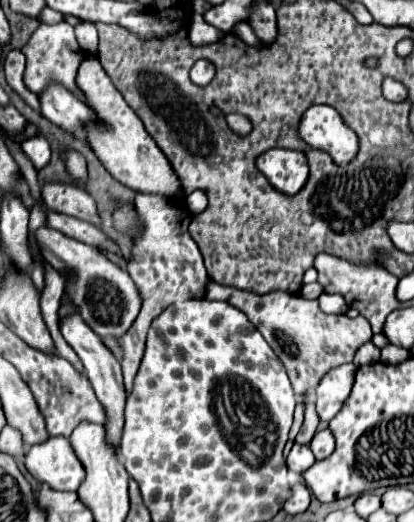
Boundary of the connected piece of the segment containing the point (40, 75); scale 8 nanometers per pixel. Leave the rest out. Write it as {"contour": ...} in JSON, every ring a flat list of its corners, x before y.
{"contour":[[62,20,58,24,40,24,38,30,32,34,32,38,22,46,22,52,26,56,24,86,30,92,38,94,38,90,42,90,42,86,46,86,46,82,50,82,50,78,58,78,60,82,66,82,66,86,70,86,70,90,74,90,74,94,78,94,78,98,82,96,76,86,76,72,86,54,78,46,74,28,68,22]]}

